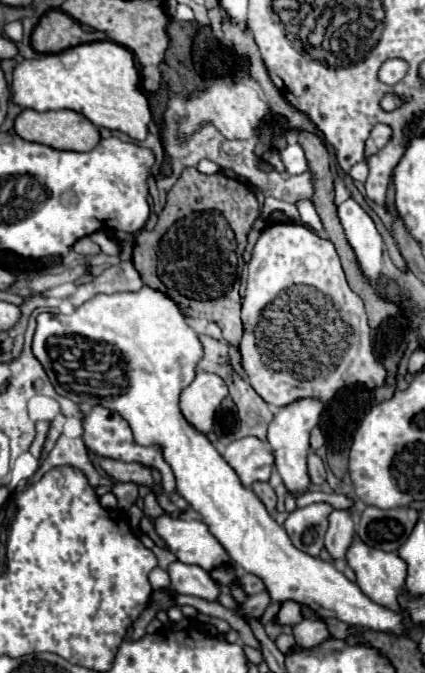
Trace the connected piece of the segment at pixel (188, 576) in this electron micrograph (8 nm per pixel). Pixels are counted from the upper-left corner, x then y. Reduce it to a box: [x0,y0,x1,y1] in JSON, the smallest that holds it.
[169,561,219,601]

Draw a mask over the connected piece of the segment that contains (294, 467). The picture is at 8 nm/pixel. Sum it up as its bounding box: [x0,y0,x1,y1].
[267,399,323,497]

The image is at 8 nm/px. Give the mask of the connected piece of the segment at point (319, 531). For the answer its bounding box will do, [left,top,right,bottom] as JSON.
[283,503,333,557]

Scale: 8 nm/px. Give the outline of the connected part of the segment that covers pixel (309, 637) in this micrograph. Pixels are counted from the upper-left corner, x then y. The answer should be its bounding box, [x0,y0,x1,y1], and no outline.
[293,619,329,649]

